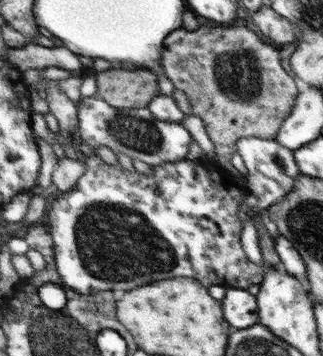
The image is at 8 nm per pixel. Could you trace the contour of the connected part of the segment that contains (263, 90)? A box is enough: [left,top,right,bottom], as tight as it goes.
[162,25,297,178]

